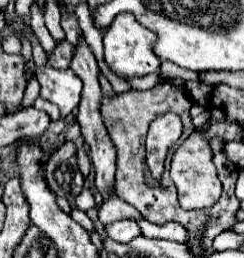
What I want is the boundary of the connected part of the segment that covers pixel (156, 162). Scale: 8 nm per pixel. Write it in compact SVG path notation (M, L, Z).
M167 113L151 123L147 133L147 165L151 169L153 179L161 177L168 150L179 141L181 131L181 119L175 113Z

